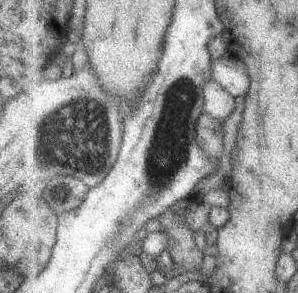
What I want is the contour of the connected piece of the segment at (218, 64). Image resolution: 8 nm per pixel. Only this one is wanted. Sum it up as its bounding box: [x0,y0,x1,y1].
[213,52,252,98]

